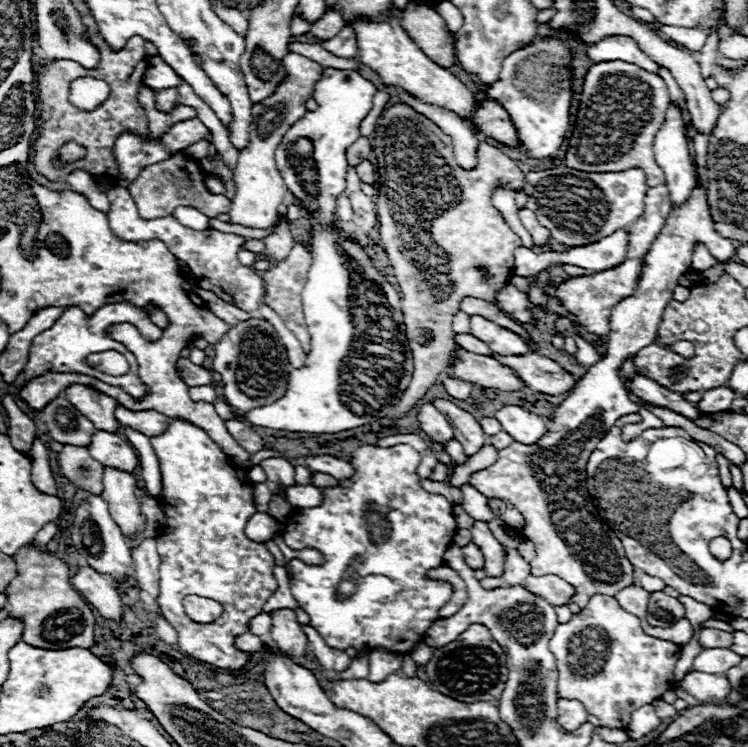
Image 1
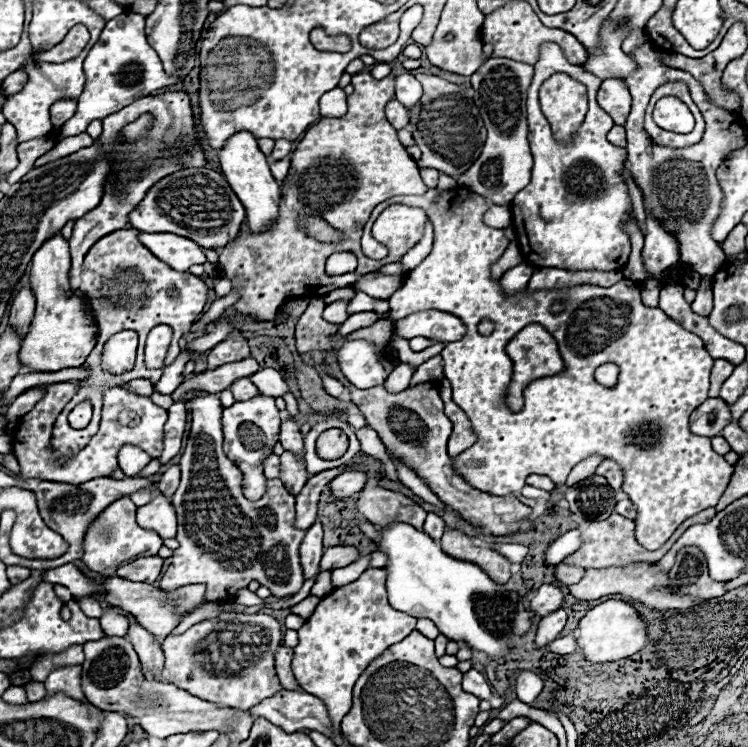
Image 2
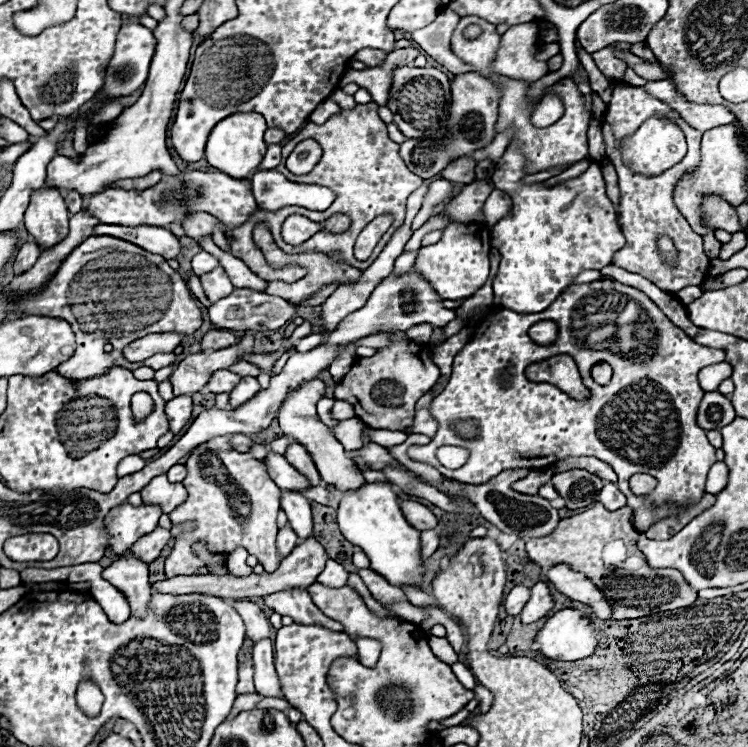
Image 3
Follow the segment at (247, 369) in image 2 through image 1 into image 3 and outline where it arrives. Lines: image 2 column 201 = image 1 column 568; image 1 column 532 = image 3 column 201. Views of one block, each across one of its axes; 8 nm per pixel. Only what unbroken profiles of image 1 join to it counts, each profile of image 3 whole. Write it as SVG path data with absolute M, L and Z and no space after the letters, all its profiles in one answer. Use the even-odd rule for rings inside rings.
M246 332L242 342L230 348L186 356L170 376L170 382L174 386L174 396L200 392L212 378L212 372L220 368L230 368L232 364L236 364L236 360L242 360L244 352L252 352L252 344L254 336L252 332Z

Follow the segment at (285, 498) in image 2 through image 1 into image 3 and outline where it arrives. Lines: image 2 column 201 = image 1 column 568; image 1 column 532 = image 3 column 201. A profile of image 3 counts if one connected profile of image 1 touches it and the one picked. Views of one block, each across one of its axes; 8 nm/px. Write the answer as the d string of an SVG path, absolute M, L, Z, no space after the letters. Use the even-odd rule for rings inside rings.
M216 436L206 444L196 446L186 462L188 476L184 486L188 490L188 500L170 512L172 524L194 522L194 528L182 532L170 556L166 558L166 576L190 576L190 574L210 574L210 568L192 552L192 544L202 542L206 550L220 560L226 560L236 548L246 548L254 554L266 572L274 572L282 556L276 550L276 516L280 510L280 488L268 476L266 464L252 458L250 454L236 452L230 446L232 436Z

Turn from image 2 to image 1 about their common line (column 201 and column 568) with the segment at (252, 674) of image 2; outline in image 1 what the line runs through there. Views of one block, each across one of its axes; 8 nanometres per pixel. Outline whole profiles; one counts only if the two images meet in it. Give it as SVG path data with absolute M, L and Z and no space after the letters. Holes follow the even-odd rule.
M596 594L590 598L584 610L574 614L570 622L556 626L556 632L550 638L550 650L556 656L556 668L560 674L558 676L558 696L580 700L586 712L600 720L600 726L626 730L630 724L630 714L636 708L644 704L652 704L654 700L660 698L662 692L674 686L674 664L680 658L682 646L670 640L648 636L642 630L638 616L622 610L612 596Z

